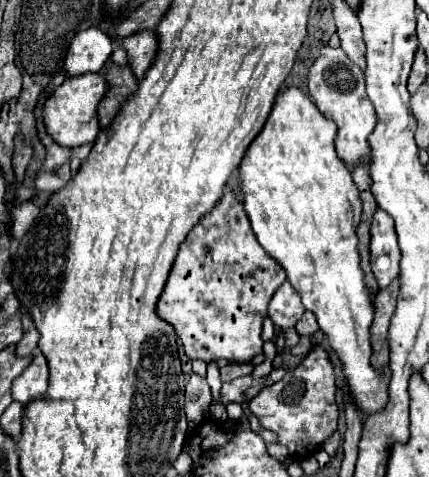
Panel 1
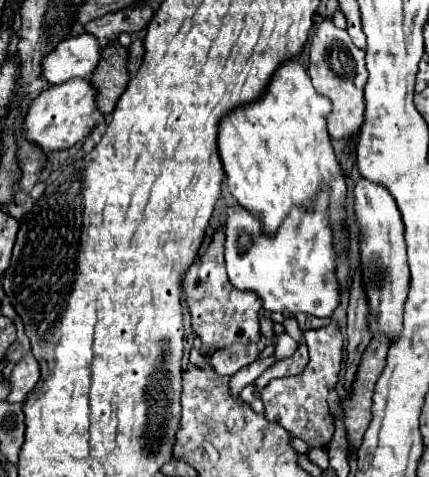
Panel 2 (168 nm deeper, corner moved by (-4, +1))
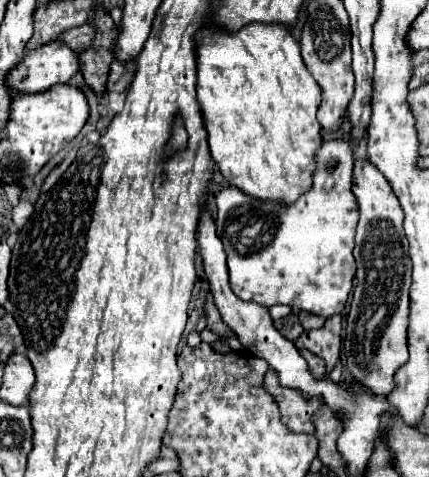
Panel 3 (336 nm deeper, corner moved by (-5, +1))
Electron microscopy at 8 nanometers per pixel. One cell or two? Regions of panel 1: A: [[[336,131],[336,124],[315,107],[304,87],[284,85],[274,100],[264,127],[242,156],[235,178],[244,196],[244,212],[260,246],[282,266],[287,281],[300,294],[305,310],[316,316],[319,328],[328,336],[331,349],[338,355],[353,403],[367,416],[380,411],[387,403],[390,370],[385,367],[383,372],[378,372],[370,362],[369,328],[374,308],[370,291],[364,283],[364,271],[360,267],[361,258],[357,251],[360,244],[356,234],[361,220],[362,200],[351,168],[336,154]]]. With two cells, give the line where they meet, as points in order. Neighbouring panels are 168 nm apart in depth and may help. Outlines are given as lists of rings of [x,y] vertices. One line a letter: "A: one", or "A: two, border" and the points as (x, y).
A: one

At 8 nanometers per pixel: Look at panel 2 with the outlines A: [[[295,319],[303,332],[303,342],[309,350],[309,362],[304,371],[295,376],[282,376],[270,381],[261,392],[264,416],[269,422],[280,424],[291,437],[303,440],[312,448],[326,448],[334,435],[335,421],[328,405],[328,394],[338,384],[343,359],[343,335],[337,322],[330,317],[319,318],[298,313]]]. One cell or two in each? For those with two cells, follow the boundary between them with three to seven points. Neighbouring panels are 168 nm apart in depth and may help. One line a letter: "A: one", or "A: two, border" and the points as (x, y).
A: two, border (331, 321), (321, 327), (306, 329), (303, 332)

